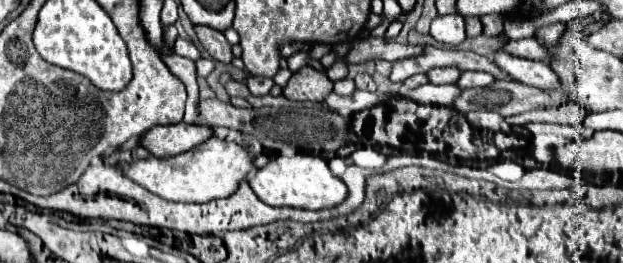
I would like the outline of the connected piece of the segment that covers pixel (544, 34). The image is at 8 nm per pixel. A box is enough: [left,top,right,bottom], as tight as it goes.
[535,23,567,47]

